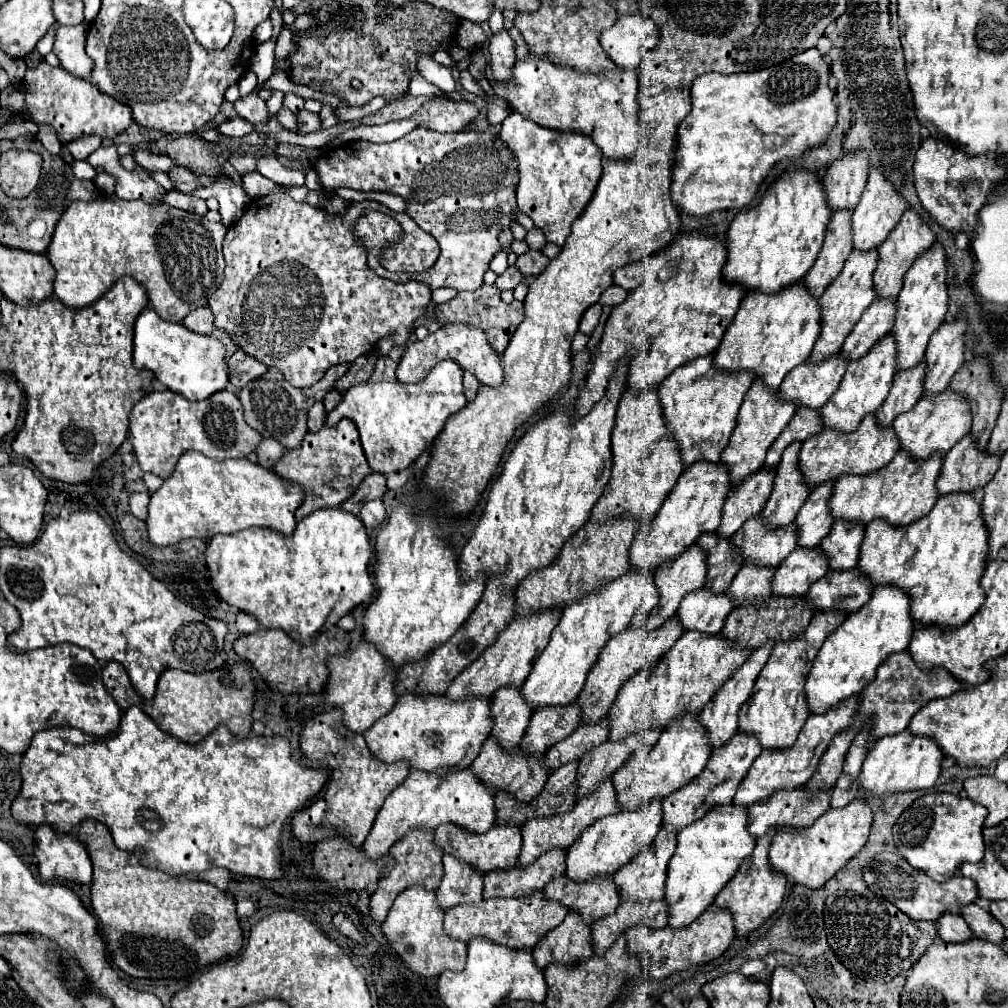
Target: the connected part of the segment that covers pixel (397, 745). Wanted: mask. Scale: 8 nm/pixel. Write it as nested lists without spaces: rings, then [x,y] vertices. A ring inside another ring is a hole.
[[[404,694],[394,704],[392,712],[382,716],[370,730],[364,732],[364,740],[382,762],[406,760],[410,770],[440,772],[442,768],[470,766],[482,748],[482,740],[490,736],[490,700],[468,698],[462,702],[450,702],[446,696],[414,696]]]

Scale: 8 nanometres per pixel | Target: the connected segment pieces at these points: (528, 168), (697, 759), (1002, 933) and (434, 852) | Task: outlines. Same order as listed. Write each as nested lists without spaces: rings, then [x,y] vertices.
[[[510,112],[502,122],[500,138],[508,144],[518,160],[520,182],[516,188],[518,208],[528,214],[536,228],[540,228],[548,242],[562,246],[570,234],[572,222],[584,212],[590,202],[600,176],[602,176],[602,152],[584,134],[556,132],[526,120],[520,112]]]
[[[684,716],[678,722],[672,722],[670,728],[666,728],[652,746],[648,754],[632,754],[630,760],[614,772],[614,788],[618,788],[618,804],[620,810],[638,810],[642,804],[650,804],[650,800],[658,798],[664,800],[672,792],[680,790],[682,786],[690,784],[706,766],[710,758],[710,744],[708,744],[708,734],[698,722],[698,716]]]
[[[978,904],[962,906],[962,916],[978,938],[988,940],[992,944],[1002,944],[1006,940],[1006,930],[1002,928],[1002,924],[998,924],[998,920],[994,920],[990,912],[980,908]]]
[[[410,830],[406,834],[406,838],[402,838],[400,842],[396,842],[390,848],[390,856],[394,858],[396,866],[394,870],[382,878],[382,882],[378,882],[378,888],[374,890],[374,894],[370,896],[370,918],[374,924],[382,924],[394,898],[404,892],[410,886],[426,886],[426,890],[436,892],[438,884],[442,880],[442,852],[434,846],[432,842],[434,832],[426,832],[426,830]]]

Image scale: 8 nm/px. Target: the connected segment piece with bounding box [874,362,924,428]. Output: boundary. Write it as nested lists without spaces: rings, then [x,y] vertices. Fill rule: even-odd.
[[[924,362],[918,364],[916,368],[902,370],[896,374],[886,402],[874,414],[878,426],[882,428],[890,426],[898,414],[908,412],[916,406],[916,402],[922,396],[922,376],[924,376],[922,372],[924,372]]]

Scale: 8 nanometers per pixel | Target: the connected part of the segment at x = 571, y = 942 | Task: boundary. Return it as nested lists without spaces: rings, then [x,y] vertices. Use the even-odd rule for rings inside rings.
[[[570,912],[558,928],[542,936],[532,956],[538,968],[546,968],[550,960],[566,960],[566,964],[588,960],[592,956],[590,926],[584,924],[580,914]]]

